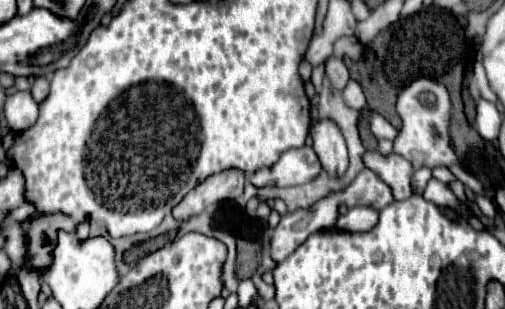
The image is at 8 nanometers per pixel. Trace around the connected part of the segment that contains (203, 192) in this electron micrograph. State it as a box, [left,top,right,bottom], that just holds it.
[172,169,246,221]

